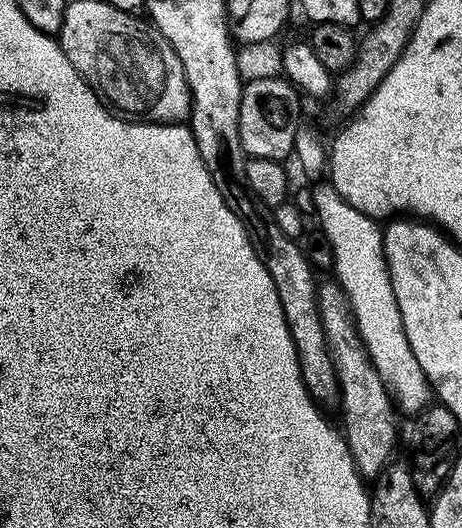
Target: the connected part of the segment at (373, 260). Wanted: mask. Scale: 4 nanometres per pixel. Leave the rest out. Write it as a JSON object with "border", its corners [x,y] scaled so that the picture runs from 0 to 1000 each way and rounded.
{"border":[[[693,343],[680,354],[680,369],[688,383],[688,434],[697,449],[714,456],[723,509],[734,511],[729,532],[758,566],[760,585],[768,591],[768,617],[786,634],[803,688],[848,748],[859,754],[931,756],[937,741],[924,729],[911,689],[890,676],[885,644],[872,633],[868,591],[855,585],[851,545],[838,523],[833,470],[825,462],[823,422],[790,409],[790,402],[773,402],[773,394],[749,383],[714,343]]]}

